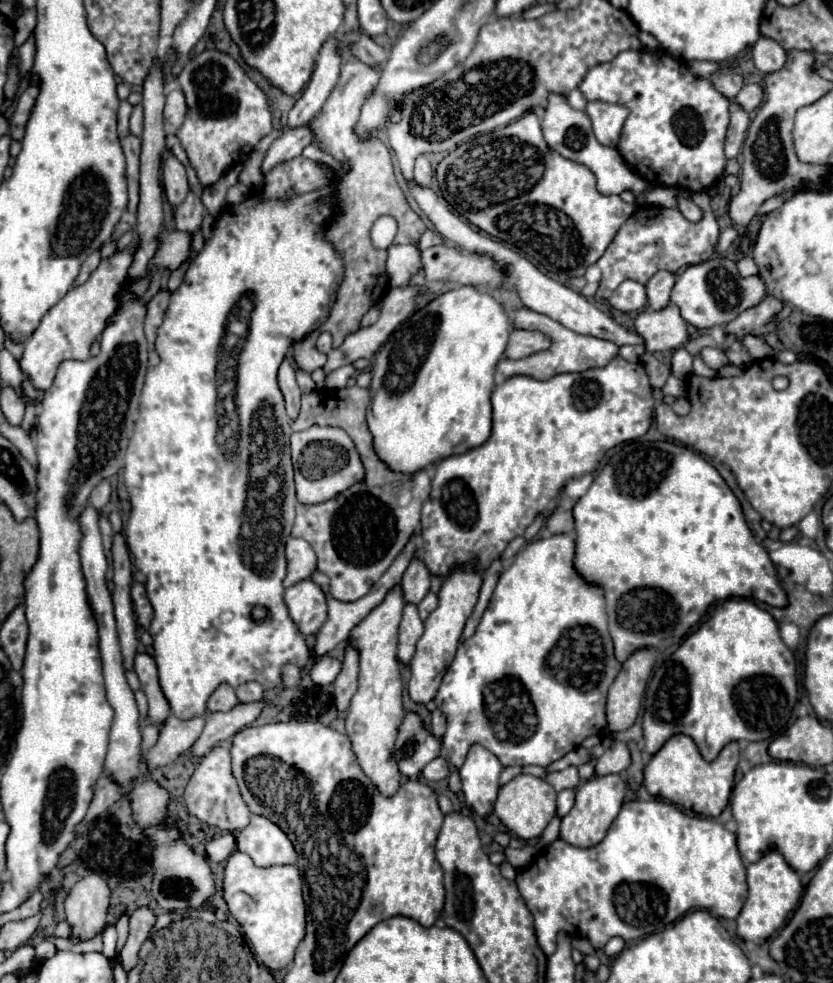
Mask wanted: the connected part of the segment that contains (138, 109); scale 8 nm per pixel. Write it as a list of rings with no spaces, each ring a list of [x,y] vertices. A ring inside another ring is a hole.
[[[138,104],[138,106],[134,106],[134,110],[132,110],[132,116],[130,116],[130,132],[134,134],[134,136],[138,136],[140,138],[140,134],[142,134],[142,106]]]

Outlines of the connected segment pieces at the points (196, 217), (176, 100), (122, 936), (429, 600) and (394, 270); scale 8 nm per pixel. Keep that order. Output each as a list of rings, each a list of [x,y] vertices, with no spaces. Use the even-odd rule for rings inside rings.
[[[188,192],[186,200],[174,208],[174,220],[176,228],[182,232],[194,232],[204,218],[204,206],[200,202],[200,194]]]
[[[180,88],[172,90],[166,96],[166,108],[164,108],[164,118],[168,124],[172,124],[174,128],[180,128],[180,124],[184,122],[186,116],[186,100],[184,100],[184,92]]]
[[[120,916],[120,920],[116,922],[116,930],[118,930],[118,942],[116,942],[116,954],[120,952],[120,948],[124,946],[126,938],[128,938],[128,916]]]
[[[428,594],[420,604],[418,604],[418,610],[420,610],[420,618],[422,620],[426,620],[428,618],[428,614],[434,610],[438,606],[438,596],[436,594]]]
[[[394,244],[388,248],[386,272],[390,276],[390,286],[406,286],[410,276],[422,268],[420,250],[414,244]]]

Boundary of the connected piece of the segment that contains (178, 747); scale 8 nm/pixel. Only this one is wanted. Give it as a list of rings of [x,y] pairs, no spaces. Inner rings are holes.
[[[174,714],[162,724],[158,742],[142,754],[142,762],[148,766],[148,772],[172,764],[184,752],[188,752],[204,728],[204,716],[194,716],[190,720],[176,718]]]

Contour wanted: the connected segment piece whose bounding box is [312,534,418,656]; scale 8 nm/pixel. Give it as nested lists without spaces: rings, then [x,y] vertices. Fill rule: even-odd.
[[[412,534],[410,540],[408,540],[408,544],[406,544],[406,546],[402,548],[402,552],[396,556],[396,560],[392,562],[392,566],[382,574],[382,578],[372,586],[372,590],[370,590],[366,596],[362,596],[360,600],[354,600],[354,602],[340,602],[340,600],[332,598],[332,596],[330,596],[330,588],[328,588],[328,576],[324,576],[322,572],[312,574],[312,582],[316,582],[316,584],[326,592],[326,600],[328,600],[328,620],[326,620],[326,624],[320,628],[320,632],[316,634],[316,644],[314,644],[314,648],[312,648],[312,654],[314,654],[314,656],[324,656],[324,654],[328,654],[330,650],[334,650],[340,642],[346,642],[346,640],[350,638],[352,628],[354,628],[356,624],[360,624],[360,622],[386,598],[386,594],[388,594],[396,584],[400,584],[402,574],[404,574],[404,570],[408,568],[408,562],[412,560],[416,548],[418,548],[418,534]]]

